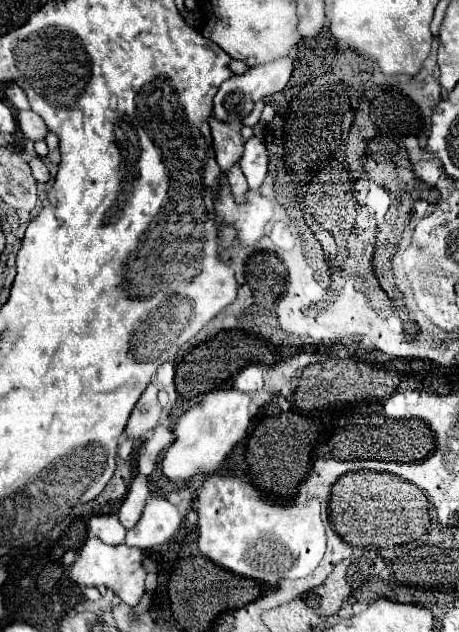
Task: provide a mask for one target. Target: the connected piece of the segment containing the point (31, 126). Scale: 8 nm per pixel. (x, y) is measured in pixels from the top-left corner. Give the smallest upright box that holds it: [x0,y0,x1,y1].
[18,109,48,141]

